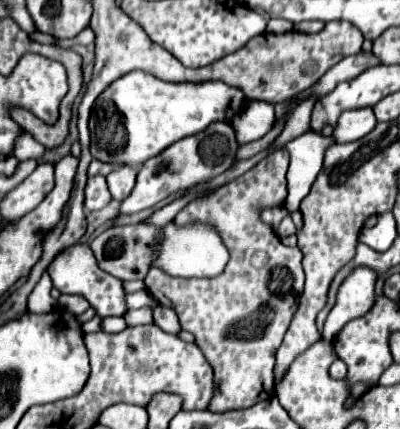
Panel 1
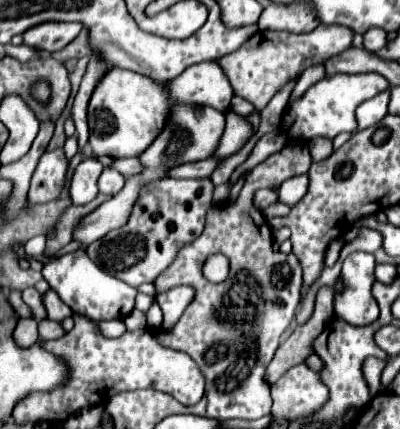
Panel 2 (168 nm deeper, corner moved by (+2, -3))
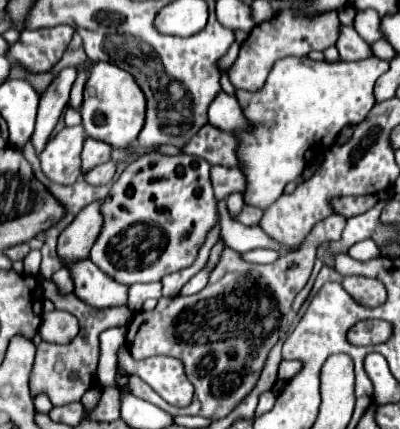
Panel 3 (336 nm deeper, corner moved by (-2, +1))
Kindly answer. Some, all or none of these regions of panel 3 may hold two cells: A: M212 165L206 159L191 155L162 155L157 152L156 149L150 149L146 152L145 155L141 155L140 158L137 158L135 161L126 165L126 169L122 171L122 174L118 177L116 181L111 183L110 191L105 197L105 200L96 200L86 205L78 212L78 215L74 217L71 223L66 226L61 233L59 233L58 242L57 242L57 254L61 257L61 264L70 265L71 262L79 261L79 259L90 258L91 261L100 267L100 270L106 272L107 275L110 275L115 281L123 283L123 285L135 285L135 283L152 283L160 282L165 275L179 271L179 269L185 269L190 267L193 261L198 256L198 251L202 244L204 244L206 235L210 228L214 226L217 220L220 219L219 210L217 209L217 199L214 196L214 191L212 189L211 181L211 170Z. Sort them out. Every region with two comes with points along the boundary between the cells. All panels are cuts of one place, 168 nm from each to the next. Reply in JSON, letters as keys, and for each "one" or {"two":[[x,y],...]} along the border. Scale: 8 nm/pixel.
{"A":{"two":[[104,200],[100,206],[103,224],[89,250],[89,257]]}}

